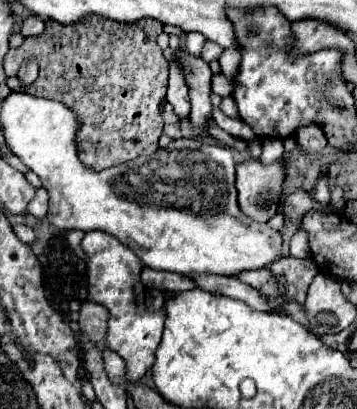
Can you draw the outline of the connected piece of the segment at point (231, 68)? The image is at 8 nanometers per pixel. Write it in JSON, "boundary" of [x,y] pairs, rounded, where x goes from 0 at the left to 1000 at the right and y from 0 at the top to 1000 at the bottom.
{"boundary":[[[650,112],[650,117],[633,117],[627,132],[616,137],[616,161],[622,161],[622,176],[633,186],[661,186],[667,181],[667,166],[672,166],[672,137],[678,137],[678,117],[672,112]]]}

